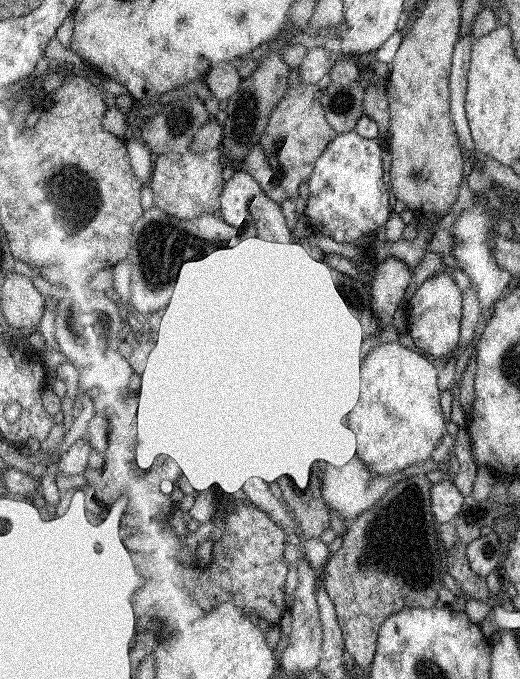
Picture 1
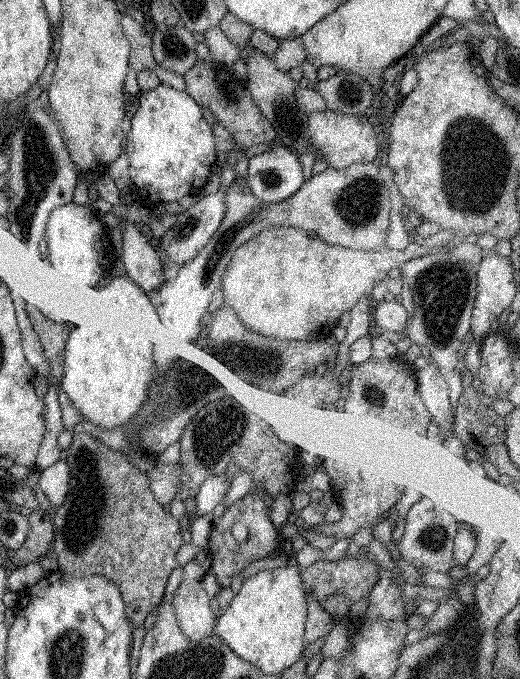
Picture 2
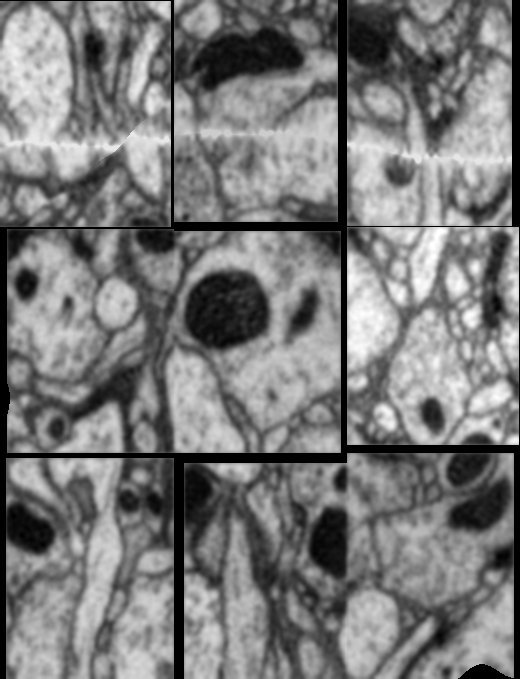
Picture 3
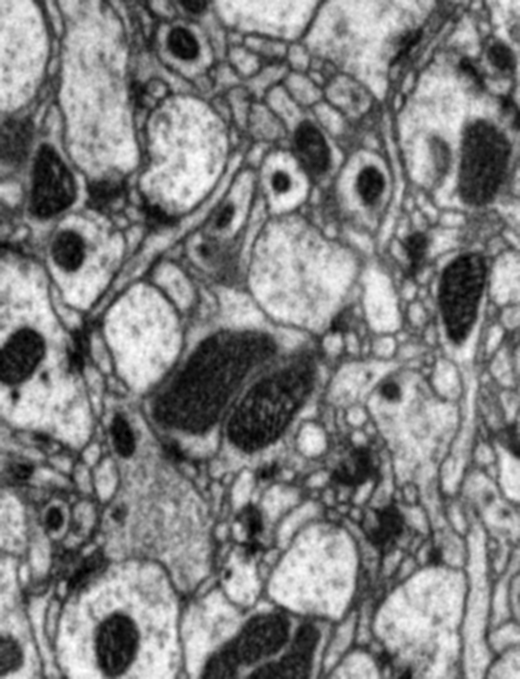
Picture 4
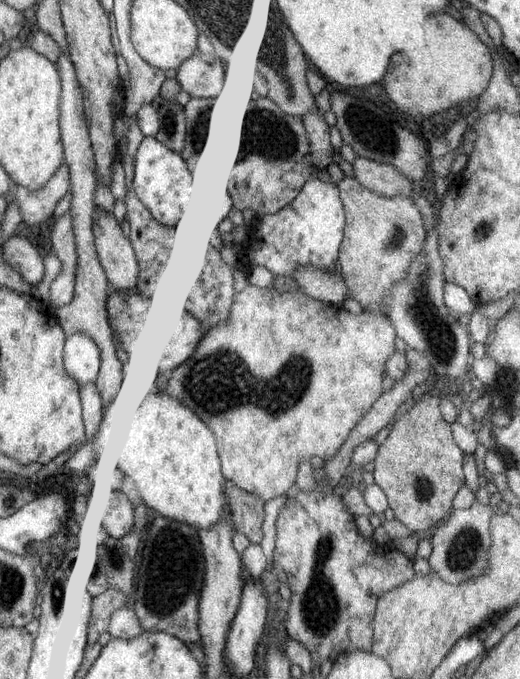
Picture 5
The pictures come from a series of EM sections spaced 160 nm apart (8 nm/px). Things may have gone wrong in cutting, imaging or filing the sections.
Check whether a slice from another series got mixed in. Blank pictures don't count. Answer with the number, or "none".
none

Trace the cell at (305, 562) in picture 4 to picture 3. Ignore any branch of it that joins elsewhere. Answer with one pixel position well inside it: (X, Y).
(359, 627)

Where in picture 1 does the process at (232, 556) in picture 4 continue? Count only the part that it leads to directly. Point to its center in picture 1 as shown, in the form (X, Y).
(303, 655)

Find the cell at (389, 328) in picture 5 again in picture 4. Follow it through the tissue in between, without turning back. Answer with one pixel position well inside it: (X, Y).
(299, 279)

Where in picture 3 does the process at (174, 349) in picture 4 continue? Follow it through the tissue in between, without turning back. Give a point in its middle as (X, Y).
(190, 412)

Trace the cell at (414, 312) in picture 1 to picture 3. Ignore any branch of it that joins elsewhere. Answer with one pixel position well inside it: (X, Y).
(117, 300)

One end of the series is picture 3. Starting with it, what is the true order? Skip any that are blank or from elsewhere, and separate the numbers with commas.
3, 5, 1, 2, 4

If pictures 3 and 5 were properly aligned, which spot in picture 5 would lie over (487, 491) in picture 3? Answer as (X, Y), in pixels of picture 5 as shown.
(479, 566)

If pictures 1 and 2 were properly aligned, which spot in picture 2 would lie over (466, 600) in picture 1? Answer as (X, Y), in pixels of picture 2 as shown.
(38, 570)

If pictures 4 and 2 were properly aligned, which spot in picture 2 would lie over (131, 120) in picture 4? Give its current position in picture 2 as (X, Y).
(122, 112)

